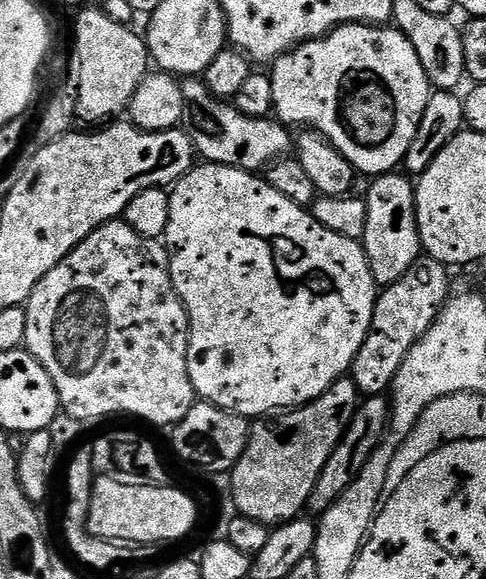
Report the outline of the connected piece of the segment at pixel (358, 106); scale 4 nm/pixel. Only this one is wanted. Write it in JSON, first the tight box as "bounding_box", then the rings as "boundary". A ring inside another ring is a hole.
{"bounding_box":[270,22,430,176],"boundary":[[[352,22],[349,26],[337,26],[336,29],[329,31],[323,37],[315,38],[312,42],[304,42],[294,50],[287,50],[275,62],[271,63],[270,77],[274,88],[272,105],[275,117],[292,128],[295,126],[311,128],[336,149],[353,166],[355,171],[361,175],[368,174],[367,176],[395,171],[403,163],[406,152],[410,148],[410,140],[414,140],[414,132],[418,128],[430,93],[430,83],[422,68],[422,60],[418,60],[418,52],[414,52],[414,46],[410,44],[410,40],[406,40],[402,31],[395,28],[385,28],[383,25],[365,26],[358,22]]]}

